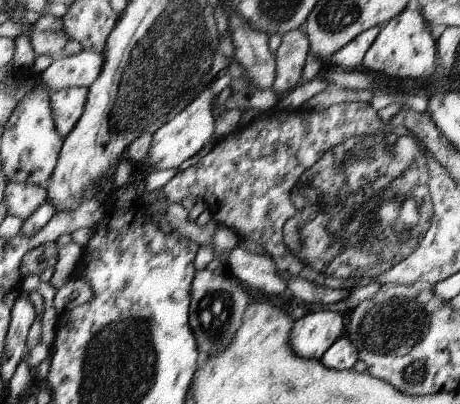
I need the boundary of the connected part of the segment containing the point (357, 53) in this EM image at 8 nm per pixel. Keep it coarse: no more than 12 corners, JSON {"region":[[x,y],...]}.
{"region":[[385,25],[372,26],[331,57],[332,64],[353,70]]}

